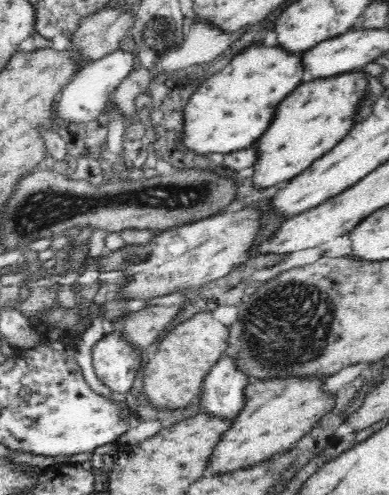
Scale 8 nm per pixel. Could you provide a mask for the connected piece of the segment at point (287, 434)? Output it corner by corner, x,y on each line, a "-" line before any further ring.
288,377
250,381
251,385
247,384
243,391
243,408
209,455
207,475
220,476
250,468
291,450
296,441
306,436
313,425
334,407
334,399
319,388
324,380

